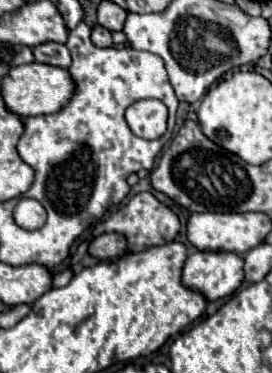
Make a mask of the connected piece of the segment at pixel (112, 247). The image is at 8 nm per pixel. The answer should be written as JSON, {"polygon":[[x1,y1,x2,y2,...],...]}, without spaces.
{"polygon":[[103,233,89,243,89,255,95,259,113,259,125,253,127,241,119,233]]}

